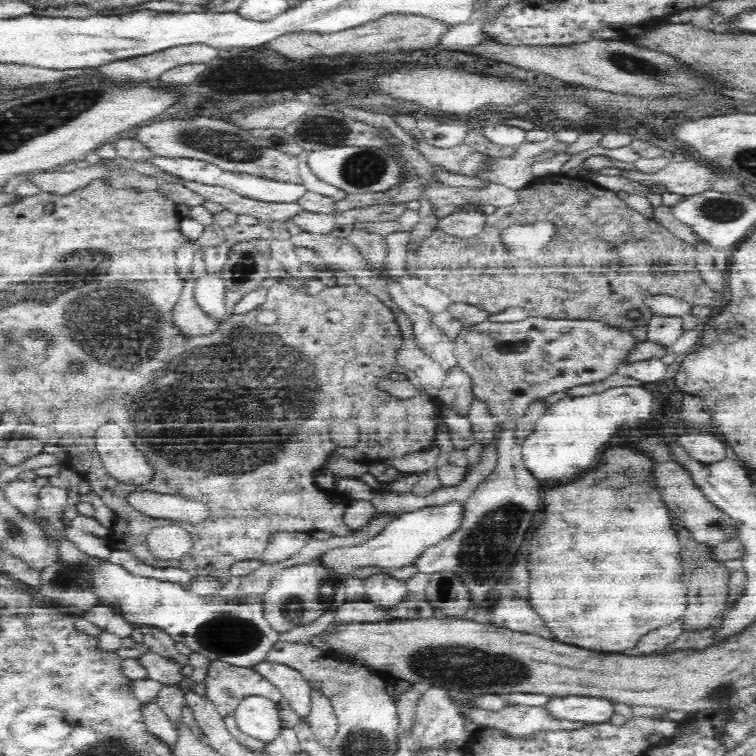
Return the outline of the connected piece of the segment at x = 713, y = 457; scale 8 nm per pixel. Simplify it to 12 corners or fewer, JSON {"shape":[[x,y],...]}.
{"shape":[[712,434],[680,436],[689,460],[718,464],[728,459],[728,446]]}

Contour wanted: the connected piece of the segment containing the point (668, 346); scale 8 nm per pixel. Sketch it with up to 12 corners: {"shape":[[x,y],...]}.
{"shape":[[653,314],[646,341],[670,352],[682,317]]}

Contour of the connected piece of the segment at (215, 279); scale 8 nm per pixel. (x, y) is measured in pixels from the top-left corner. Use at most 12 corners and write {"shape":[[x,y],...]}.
{"shape":[[219,274],[194,280],[194,302],[216,326],[230,316]]}

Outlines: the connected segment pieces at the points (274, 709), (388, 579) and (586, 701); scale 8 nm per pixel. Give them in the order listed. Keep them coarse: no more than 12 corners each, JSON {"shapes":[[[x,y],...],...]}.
{"shapes":[[[244,697],[232,717],[240,732],[268,742],[281,729],[277,703]],[[385,573],[363,581],[363,600],[389,614],[410,596],[405,580]],[[550,696],[554,720],[602,724],[614,714],[604,697]]]}

